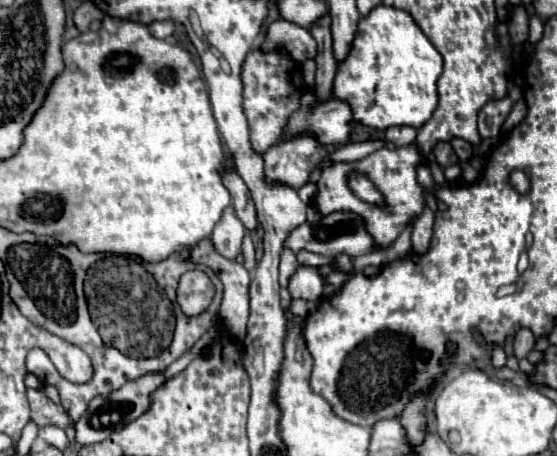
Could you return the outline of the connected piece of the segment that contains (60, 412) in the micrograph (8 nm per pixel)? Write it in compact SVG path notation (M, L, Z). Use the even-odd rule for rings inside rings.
M28 389L28 401L32 409L32 421L38 427L56 425L60 429L68 429L72 425L68 411L62 405L50 401L40 389Z

